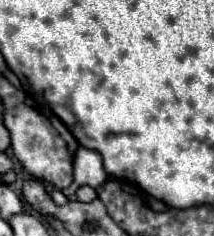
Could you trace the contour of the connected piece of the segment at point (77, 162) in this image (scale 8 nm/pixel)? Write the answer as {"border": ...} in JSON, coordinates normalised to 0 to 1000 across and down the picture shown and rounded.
{"border":[[[374,623],[341,691],[341,771],[318,797],[290,805],[290,818],[318,835],[383,784],[421,784],[449,801],[486,767],[495,767],[495,725],[477,708],[477,665],[449,640]]]}

